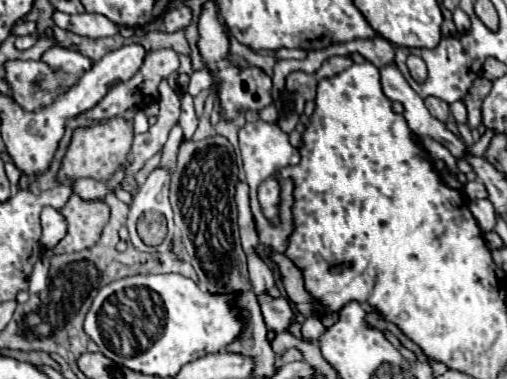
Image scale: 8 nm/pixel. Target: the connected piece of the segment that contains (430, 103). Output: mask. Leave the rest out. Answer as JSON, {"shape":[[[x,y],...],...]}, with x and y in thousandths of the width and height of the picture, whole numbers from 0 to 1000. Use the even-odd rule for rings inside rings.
{"shape":[[[844,256],[836,272],[840,272],[840,288],[852,298],[852,309],[860,309],[872,325],[884,319],[884,309],[888,309],[888,277],[884,272],[872,272],[872,261],[856,261],[856,256]]]}

